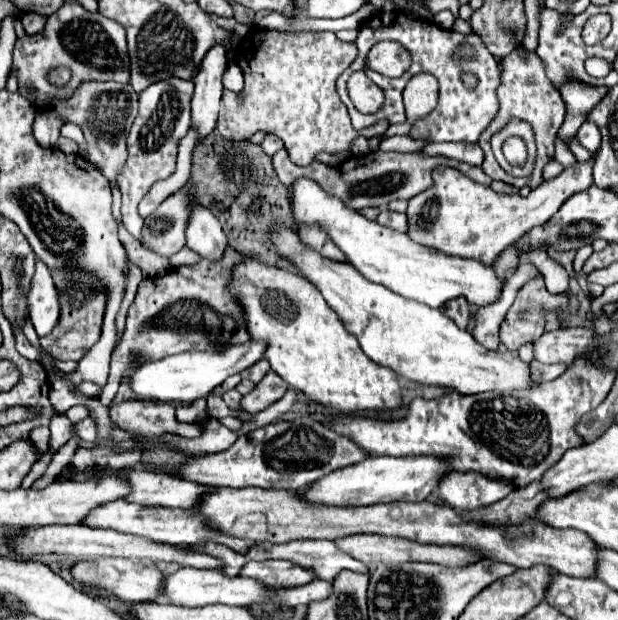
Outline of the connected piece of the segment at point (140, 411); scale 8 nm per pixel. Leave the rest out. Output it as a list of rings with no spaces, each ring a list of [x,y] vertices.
[[[123,402],[117,406],[109,406],[111,420],[115,426],[139,434],[143,438],[155,440],[165,432],[173,432],[185,438],[197,438],[201,436],[201,430],[197,426],[179,424],[175,420],[175,408],[169,404],[153,404],[155,410],[151,410],[151,402]]]

